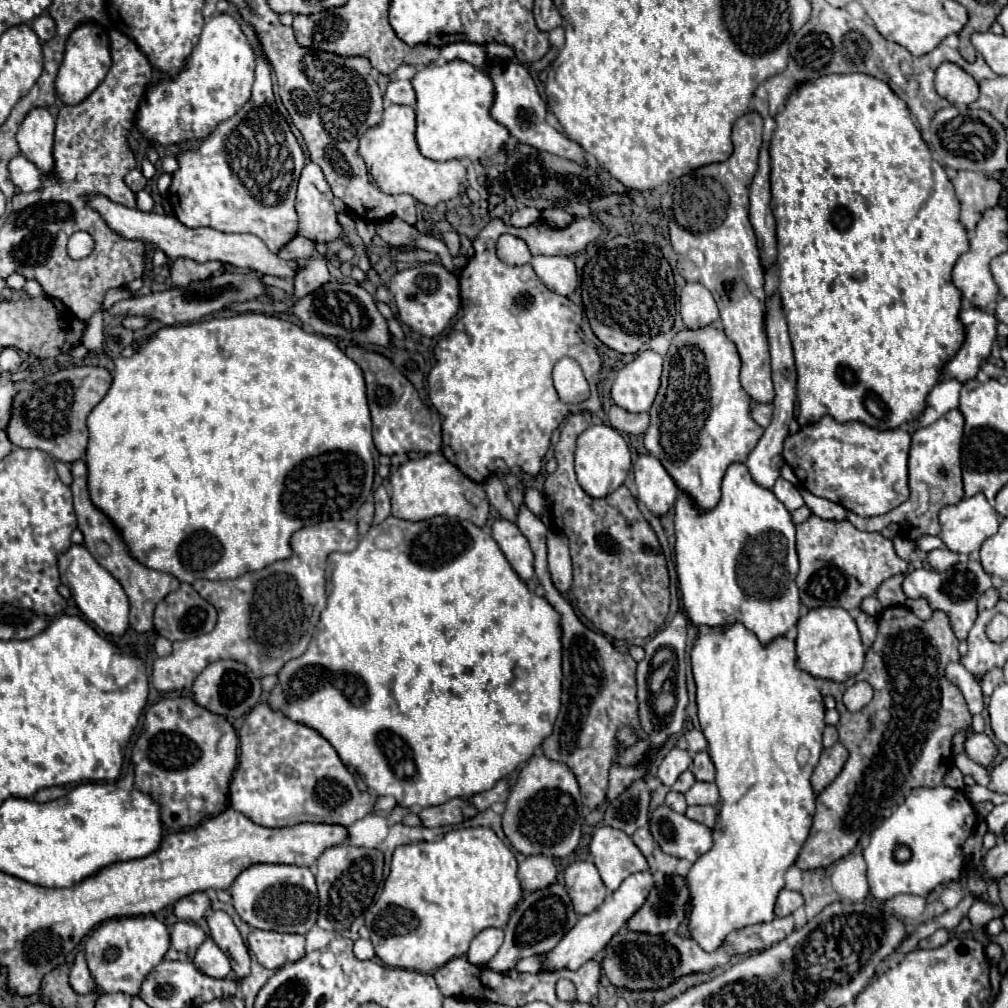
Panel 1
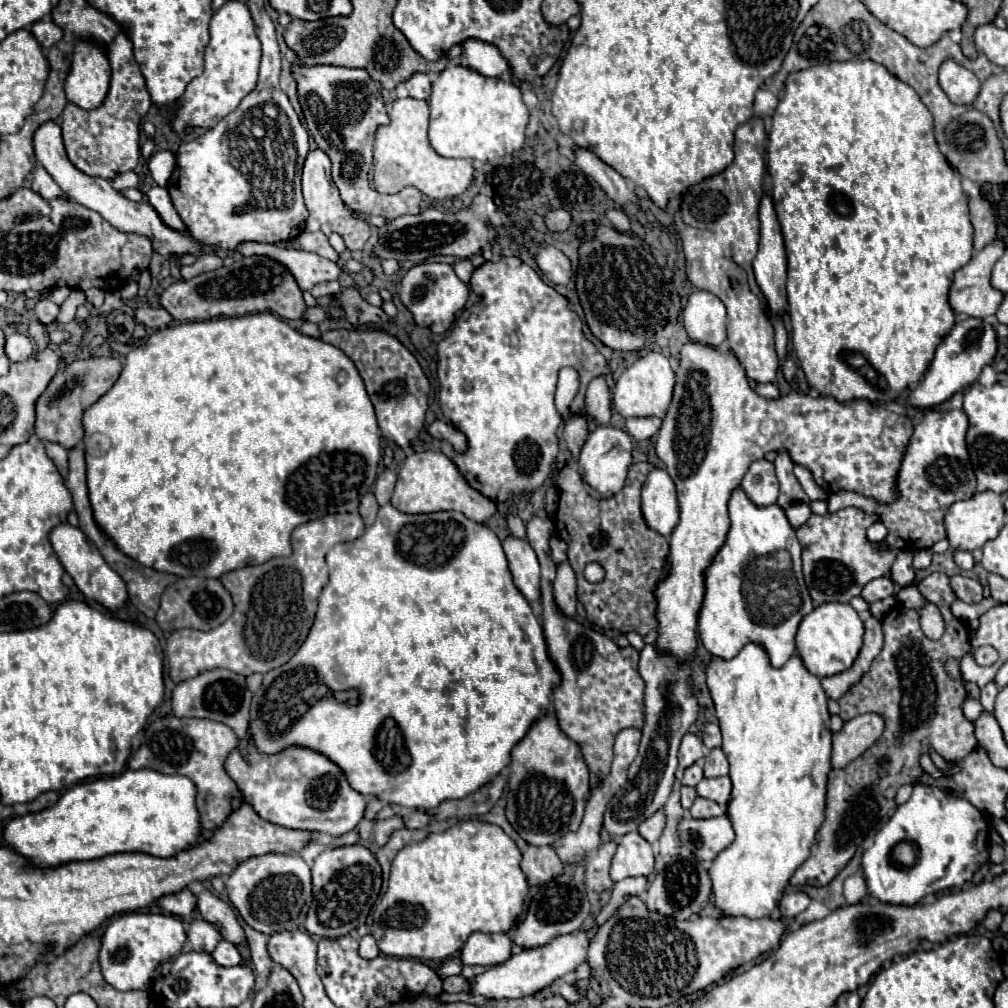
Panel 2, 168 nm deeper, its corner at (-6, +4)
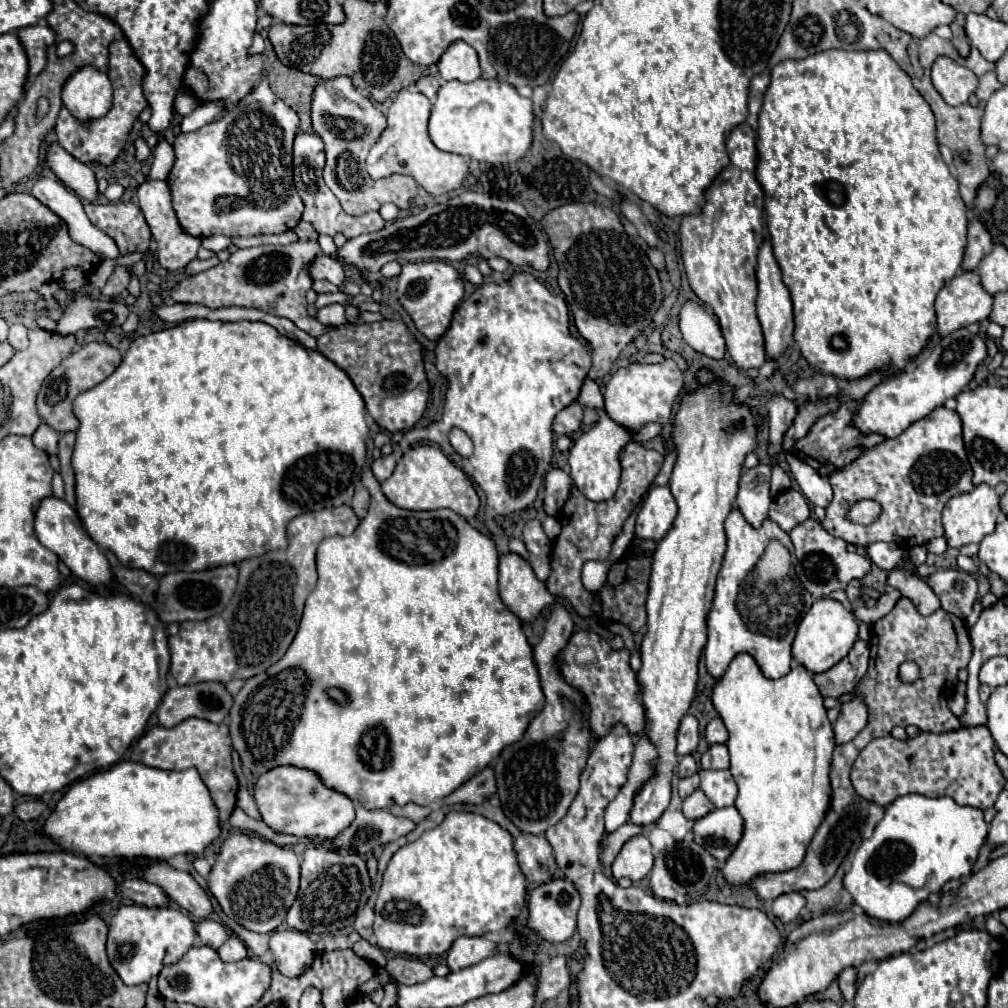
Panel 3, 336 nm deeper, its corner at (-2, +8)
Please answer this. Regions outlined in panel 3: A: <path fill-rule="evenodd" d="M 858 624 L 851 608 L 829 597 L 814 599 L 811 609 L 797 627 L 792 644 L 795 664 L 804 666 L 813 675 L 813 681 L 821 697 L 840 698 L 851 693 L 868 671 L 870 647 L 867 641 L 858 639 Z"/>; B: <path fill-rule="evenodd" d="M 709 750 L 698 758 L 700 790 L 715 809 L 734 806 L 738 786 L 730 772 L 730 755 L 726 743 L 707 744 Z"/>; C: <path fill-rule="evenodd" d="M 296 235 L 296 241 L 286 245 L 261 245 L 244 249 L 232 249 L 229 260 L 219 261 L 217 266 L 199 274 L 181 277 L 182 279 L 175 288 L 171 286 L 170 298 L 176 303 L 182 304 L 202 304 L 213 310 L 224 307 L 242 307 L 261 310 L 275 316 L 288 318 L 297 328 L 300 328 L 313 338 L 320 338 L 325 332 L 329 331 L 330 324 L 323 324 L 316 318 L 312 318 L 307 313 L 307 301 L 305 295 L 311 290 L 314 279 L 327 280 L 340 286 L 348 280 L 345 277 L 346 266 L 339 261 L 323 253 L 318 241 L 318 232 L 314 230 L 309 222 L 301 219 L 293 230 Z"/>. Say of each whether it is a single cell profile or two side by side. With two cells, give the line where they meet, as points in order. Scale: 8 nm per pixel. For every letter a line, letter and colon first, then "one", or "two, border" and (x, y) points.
A: two, border (858, 639), (852, 644), (844, 657), (828, 669), (813, 675)
B: two, border (699, 769), (714, 769), (729, 769)
C: two, border (325, 255), (319, 255), (307, 267), (313, 279)

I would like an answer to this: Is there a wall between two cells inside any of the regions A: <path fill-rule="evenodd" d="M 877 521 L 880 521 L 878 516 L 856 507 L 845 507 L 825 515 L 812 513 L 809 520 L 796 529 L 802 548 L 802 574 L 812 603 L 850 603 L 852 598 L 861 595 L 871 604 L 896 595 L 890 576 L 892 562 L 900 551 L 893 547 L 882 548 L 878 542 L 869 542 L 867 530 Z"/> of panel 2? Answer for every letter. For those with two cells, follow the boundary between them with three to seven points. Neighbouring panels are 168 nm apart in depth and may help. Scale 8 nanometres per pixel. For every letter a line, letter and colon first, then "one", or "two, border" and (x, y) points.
A: two, border (889, 577), (882, 576), (871, 579), (862, 588), (861, 594)

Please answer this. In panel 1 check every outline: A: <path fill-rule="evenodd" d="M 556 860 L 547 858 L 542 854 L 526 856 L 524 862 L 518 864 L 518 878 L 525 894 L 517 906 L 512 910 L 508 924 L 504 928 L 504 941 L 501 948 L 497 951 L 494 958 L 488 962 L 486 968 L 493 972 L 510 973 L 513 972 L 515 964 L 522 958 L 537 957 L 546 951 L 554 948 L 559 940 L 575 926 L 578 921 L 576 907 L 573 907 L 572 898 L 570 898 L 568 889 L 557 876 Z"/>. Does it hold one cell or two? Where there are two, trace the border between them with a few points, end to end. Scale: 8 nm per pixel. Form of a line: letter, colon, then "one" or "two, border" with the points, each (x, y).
A: two, border (558, 879), (540, 889), (526, 892)

